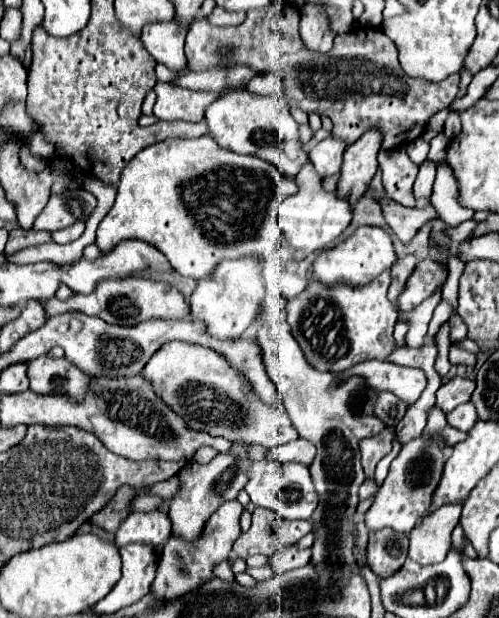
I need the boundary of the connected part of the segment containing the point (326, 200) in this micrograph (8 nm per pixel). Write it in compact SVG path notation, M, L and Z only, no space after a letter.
M311 164L303 166L295 182L299 186L297 194L285 198L285 202L281 202L279 206L279 226L293 248L293 258L305 260L311 252L327 248L351 224L351 206L345 200L337 198L335 192L323 190L321 176L313 170Z

